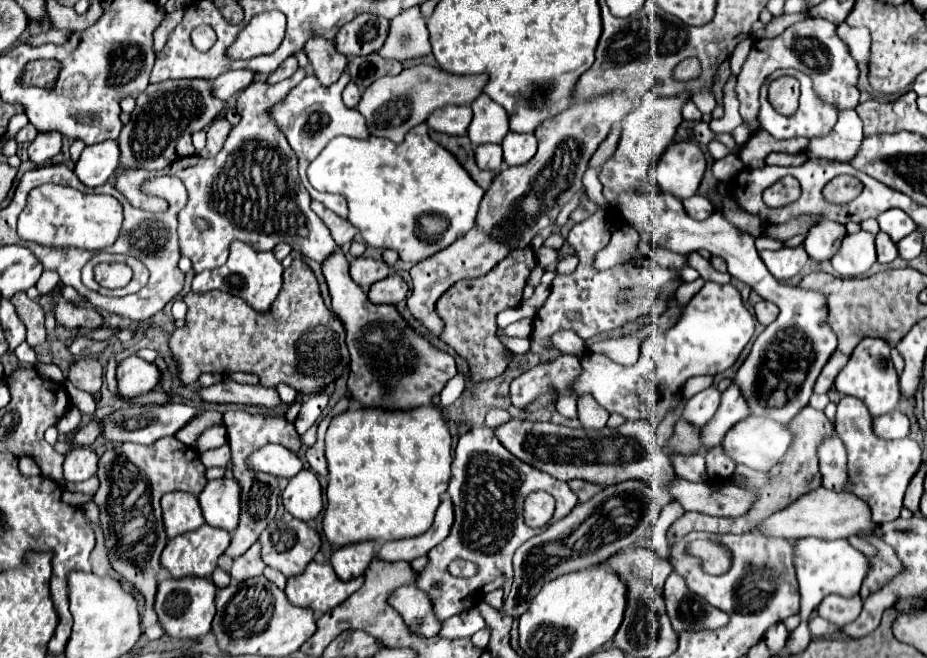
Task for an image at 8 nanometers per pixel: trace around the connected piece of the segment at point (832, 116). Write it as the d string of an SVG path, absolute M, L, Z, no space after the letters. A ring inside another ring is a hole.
M776 70L776 72L764 82L764 86L762 86L760 104L762 104L762 108L760 108L760 124L762 124L762 128L764 128L766 132L770 132L770 134L772 134L774 138L778 138L778 140L788 140L788 138L794 138L794 136L808 136L808 138L826 136L826 134L834 128L834 124L836 124L836 114L838 114L834 106L828 106L828 104L824 104L822 100L816 98L816 94L814 94L814 90L812 90L812 80L810 80L810 76L806 76L806 74L798 72L798 70ZM782 74L794 76L794 78L798 78L798 82L802 84L800 108L798 108L796 114L792 114L792 116L782 116L782 114L778 114L768 100L768 86L770 86L770 82L772 82L774 78L780 78Z

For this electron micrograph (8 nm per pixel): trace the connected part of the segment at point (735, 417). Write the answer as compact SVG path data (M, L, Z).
M732 382L732 386L722 394L722 400L714 418L700 430L700 436L704 438L704 450L718 446L724 434L746 416L748 416L748 406L740 394L740 388Z

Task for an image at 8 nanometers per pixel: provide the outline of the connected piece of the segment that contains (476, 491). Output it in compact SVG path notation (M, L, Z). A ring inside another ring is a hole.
M472 428L464 436L460 436L452 460L452 478L448 486L448 496L454 502L456 520L448 538L428 552L430 564L416 580L416 586L432 596L438 618L446 620L472 608L476 604L478 588L486 588L488 594L490 590L500 588L508 578L512 578L514 550L540 532L528 528L522 516L524 498L536 488L546 490L556 500L556 510L550 522L558 522L578 504L576 494L566 482L560 482L528 466L526 462L520 462L516 456L504 450L494 430ZM456 558L476 564L478 574L472 578L454 578L446 574L446 566L450 564L450 560Z

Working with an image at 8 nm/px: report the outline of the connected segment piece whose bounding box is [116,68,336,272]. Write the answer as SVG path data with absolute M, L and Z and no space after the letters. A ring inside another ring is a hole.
M300 68L288 80L282 80L274 86L266 82L252 82L238 94L236 110L242 116L240 124L232 128L224 148L212 158L188 156L178 158L174 164L160 172L148 170L128 170L118 174L116 188L128 198L134 208L148 212L162 212L164 200L144 194L140 186L148 178L158 178L160 174L172 174L180 178L188 190L188 202L178 214L178 236L180 250L192 260L194 272L204 272L218 268L226 262L230 244L242 240L254 250L272 250L278 242L290 244L294 250L304 256L324 262L336 248L336 242L330 236L330 230L310 208L310 194L300 186L298 160L294 150L288 146L284 132L276 126L270 110L280 104L286 94L308 76L306 68ZM202 216L210 220L212 228L208 232L198 232L194 228L194 218Z

